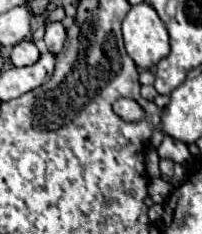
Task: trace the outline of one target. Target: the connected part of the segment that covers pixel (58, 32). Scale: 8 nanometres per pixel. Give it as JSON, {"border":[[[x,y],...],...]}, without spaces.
{"border":[[[51,22],[45,28],[45,38],[43,40],[45,40],[51,54],[59,54],[63,50],[65,38],[67,38],[67,34],[65,34],[65,28],[63,28],[61,22]]]}

